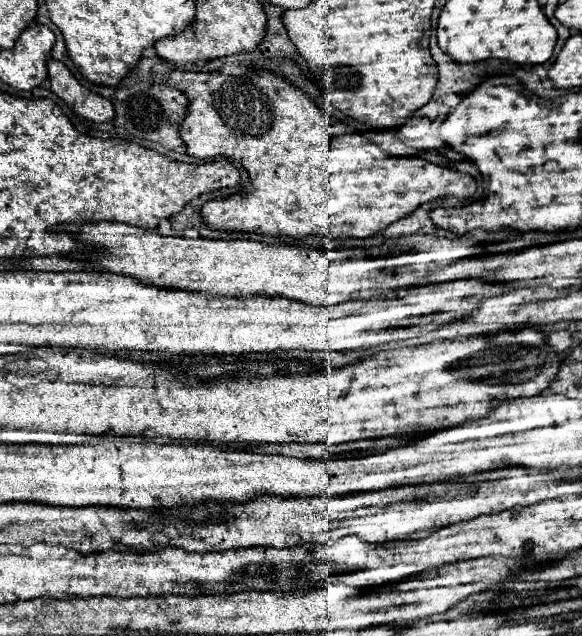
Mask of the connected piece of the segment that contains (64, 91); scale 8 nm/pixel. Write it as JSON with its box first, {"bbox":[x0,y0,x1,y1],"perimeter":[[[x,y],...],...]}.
{"bbox":[47,59,115,123],"perimeter":[[[49,59],[47,69],[49,69],[51,91],[57,97],[61,97],[77,115],[81,115],[89,121],[95,121],[95,123],[103,123],[103,121],[113,119],[115,111],[113,111],[111,101],[83,89],[61,61]]]}

